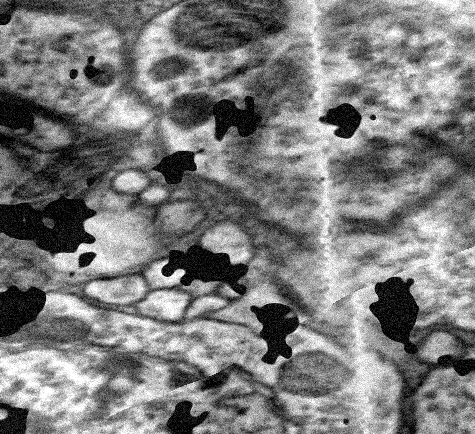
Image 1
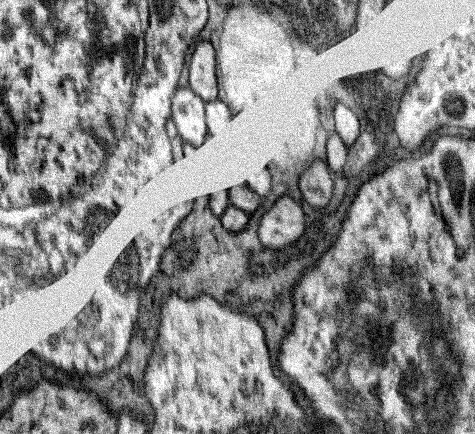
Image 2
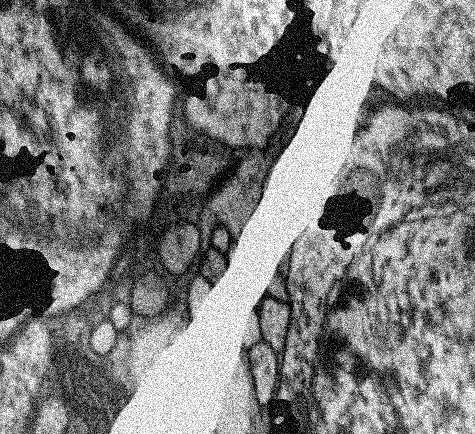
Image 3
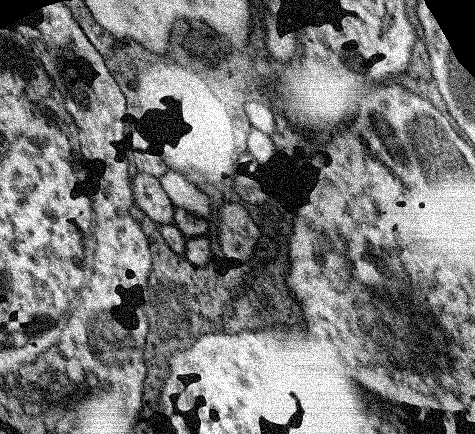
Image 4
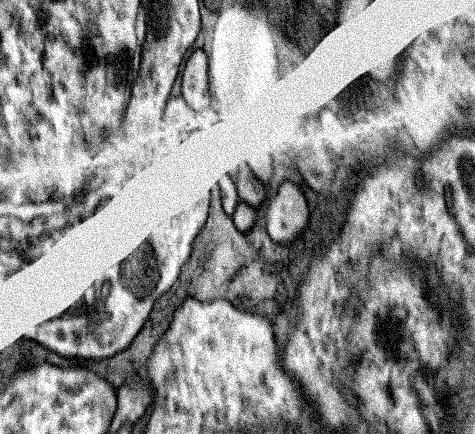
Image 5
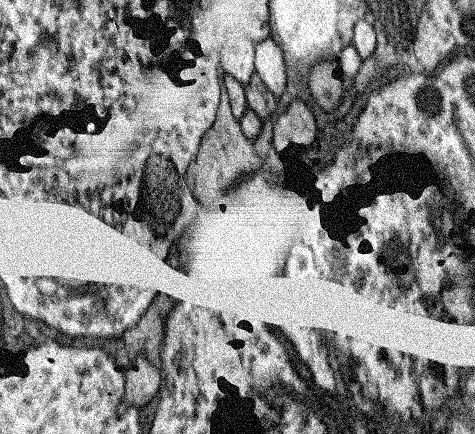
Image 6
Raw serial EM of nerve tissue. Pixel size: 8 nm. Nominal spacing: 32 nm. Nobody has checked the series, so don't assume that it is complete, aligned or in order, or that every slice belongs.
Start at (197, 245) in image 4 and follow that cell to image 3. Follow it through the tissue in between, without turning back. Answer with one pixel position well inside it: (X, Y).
(220, 237)

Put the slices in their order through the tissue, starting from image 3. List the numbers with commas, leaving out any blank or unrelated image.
3, 1, 6, 5, 2, 4

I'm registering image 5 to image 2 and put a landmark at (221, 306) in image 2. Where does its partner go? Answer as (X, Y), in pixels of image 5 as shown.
(234, 307)

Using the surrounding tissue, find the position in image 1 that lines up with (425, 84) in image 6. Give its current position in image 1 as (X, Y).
(171, 114)

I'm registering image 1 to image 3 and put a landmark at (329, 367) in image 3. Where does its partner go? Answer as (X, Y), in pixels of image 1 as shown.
(112, 364)

